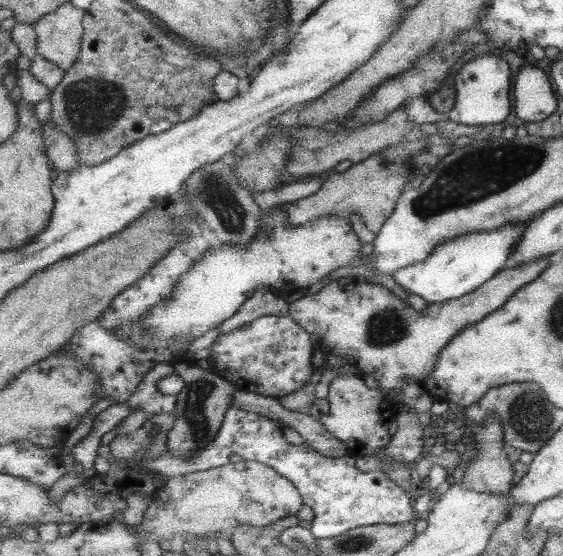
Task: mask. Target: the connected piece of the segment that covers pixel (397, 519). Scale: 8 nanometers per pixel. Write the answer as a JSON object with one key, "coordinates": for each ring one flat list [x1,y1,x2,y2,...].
{"coordinates":[[235,404,228,409,224,424,220,427,220,432,216,436,216,440,196,454,192,454,190,458,182,460,178,456,165,454,158,458,152,458,146,461,146,469,143,471,159,471,169,477,177,475,186,475,195,471,206,471,213,468,222,468,230,464,230,455,232,453,240,455,243,459,250,460,251,462,259,462,266,466,278,470,284,477,293,481,294,486,298,488,300,496,306,505,309,505,314,510,316,518,313,521,311,530,317,539,326,539,328,537,336,537,344,535,351,529,360,527,362,525,376,525,376,524,398,524,408,523,415,521,414,508,412,500,406,495,405,489,389,477,385,471,364,471,358,469,357,455,349,454,340,458,334,458,320,454,314,450,310,445,292,445,285,439,283,433,283,426,278,422,270,420,265,415,254,413,253,411,246,410,238,407]]}

